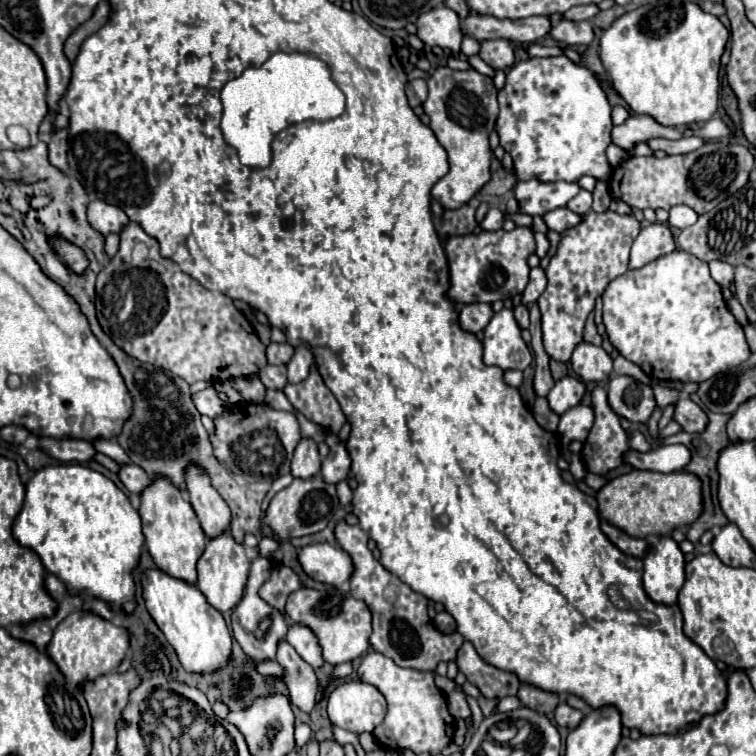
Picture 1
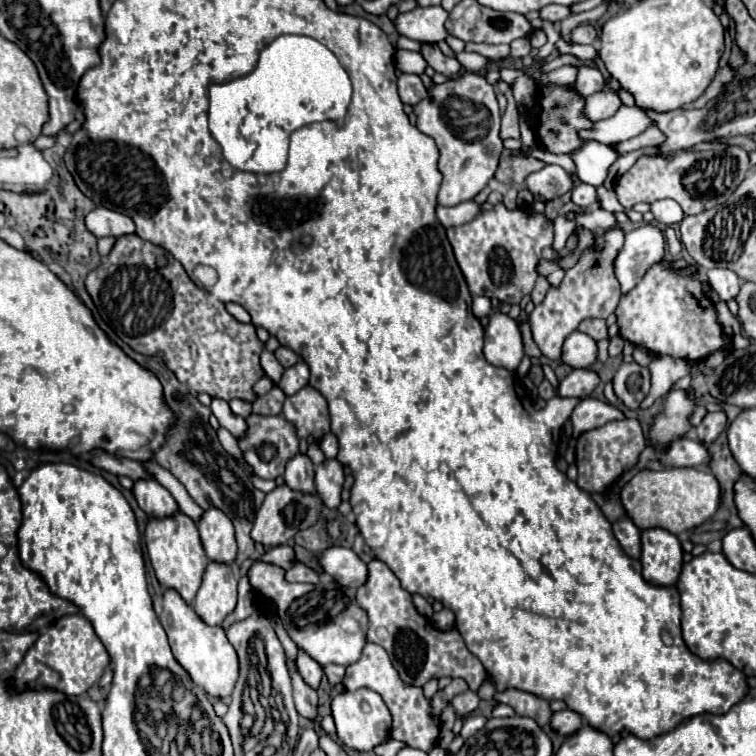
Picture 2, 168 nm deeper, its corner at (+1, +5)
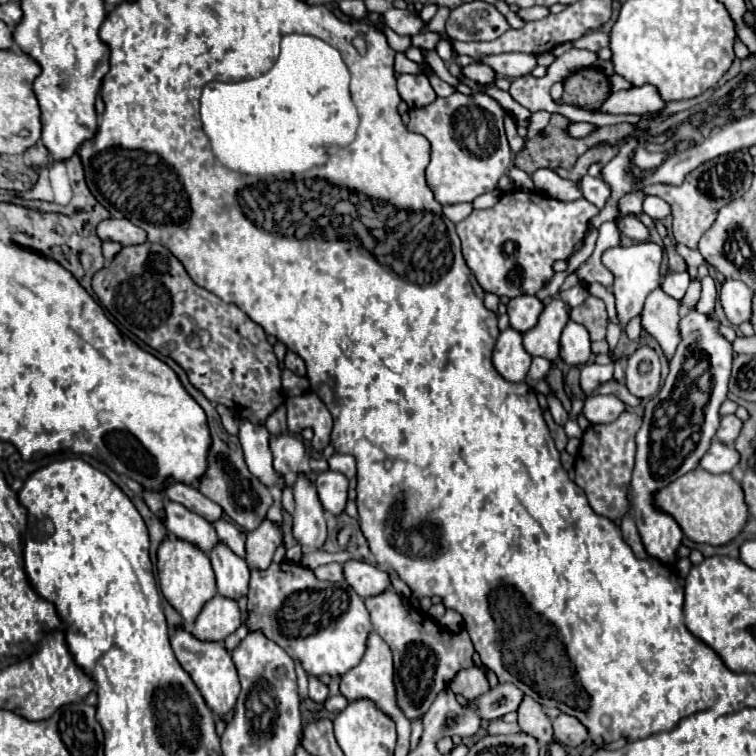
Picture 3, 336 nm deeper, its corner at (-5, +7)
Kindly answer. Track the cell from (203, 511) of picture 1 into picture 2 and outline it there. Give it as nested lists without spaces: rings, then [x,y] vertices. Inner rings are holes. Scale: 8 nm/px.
[[[211,507],[201,515],[197,527],[199,527],[207,557],[211,561],[233,565],[237,543],[235,543],[235,529],[233,529],[231,519],[221,509]]]

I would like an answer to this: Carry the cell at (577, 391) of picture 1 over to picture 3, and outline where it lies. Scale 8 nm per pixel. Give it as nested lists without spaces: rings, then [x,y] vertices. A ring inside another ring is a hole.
[[[587,363],[581,367],[581,389],[585,395],[591,395],[601,383],[613,379],[613,365]]]

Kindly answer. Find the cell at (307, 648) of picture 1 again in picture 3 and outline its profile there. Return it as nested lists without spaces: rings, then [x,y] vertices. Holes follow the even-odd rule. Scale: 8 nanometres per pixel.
[[[309,677],[309,699],[313,703],[325,703],[329,689],[317,679],[317,677]]]

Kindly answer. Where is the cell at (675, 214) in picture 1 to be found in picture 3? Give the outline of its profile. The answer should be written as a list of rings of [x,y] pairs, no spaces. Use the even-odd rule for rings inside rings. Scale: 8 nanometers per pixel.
[[[645,195],[645,199],[643,199],[643,213],[653,217],[653,219],[663,219],[663,217],[669,215],[669,205],[663,199],[655,197],[655,195]]]

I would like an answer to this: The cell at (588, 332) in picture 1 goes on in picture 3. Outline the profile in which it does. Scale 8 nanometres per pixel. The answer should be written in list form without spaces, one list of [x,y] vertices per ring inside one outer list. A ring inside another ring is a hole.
[[[589,297],[583,305],[571,309],[569,319],[575,319],[575,323],[585,325],[589,335],[591,335],[591,341],[605,339],[607,309],[605,309],[605,303],[599,297]]]

